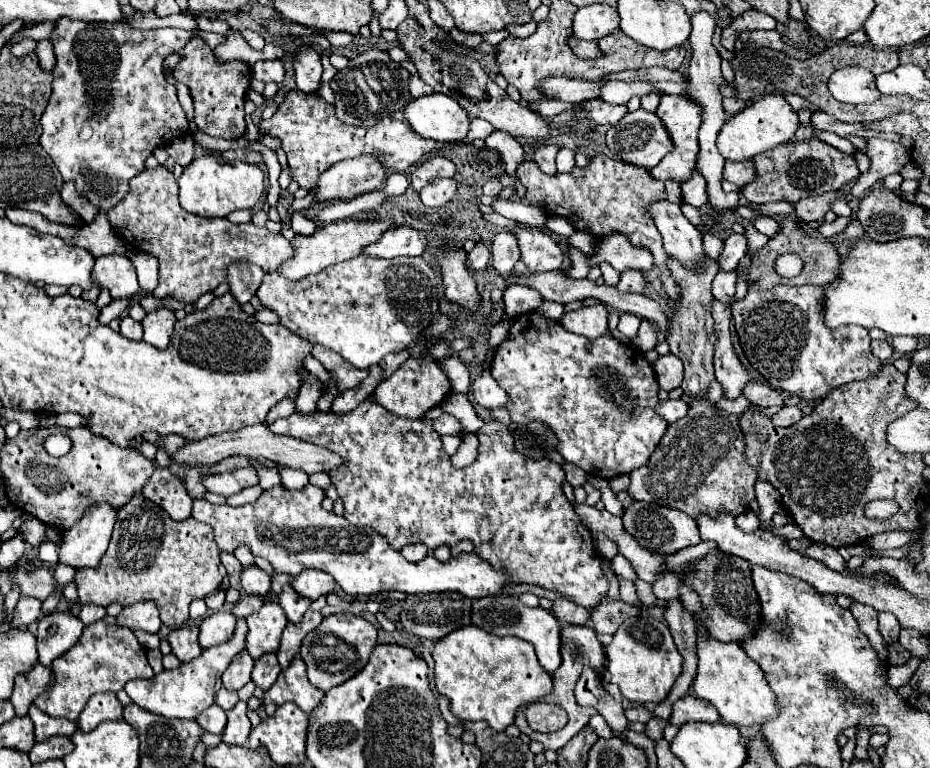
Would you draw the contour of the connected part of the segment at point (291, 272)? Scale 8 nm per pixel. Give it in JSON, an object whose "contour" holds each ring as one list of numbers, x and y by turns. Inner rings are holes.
{"contour":[[339,220,333,224,325,224,319,230,315,230,309,236,301,236,295,234,295,238,291,240,291,248,295,250,295,254,283,262,283,266,279,266,277,274,289,278,289,280,301,280,309,274,317,274,323,268,343,262,343,260,351,260,355,256,361,254,361,248,365,248,367,244,375,242,385,230,393,228,393,224,389,222,353,222,353,220]]}

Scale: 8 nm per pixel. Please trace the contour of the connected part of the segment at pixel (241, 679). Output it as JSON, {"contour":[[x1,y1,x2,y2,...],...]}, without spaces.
{"contour":[[241,650,229,664,229,668,223,672,223,688,227,690,239,690,251,680,255,660,249,656,247,650]]}

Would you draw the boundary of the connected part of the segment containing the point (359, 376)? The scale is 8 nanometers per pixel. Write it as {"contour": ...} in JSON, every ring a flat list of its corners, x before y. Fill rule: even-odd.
{"contour":[[313,346,313,356,325,366,325,370,329,374,333,374,335,388,339,390,339,394,343,390,349,390,351,386,357,386,367,376,367,370,359,370,359,368,351,366,347,360,339,358,335,352,331,352,323,346]]}

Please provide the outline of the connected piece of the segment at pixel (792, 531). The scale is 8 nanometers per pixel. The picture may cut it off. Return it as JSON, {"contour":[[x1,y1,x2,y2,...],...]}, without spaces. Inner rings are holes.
{"contour":[[789,522,781,527,769,528,769,532,771,532,771,534,776,534,783,537,786,540,799,539,803,536,802,530,792,522]]}

